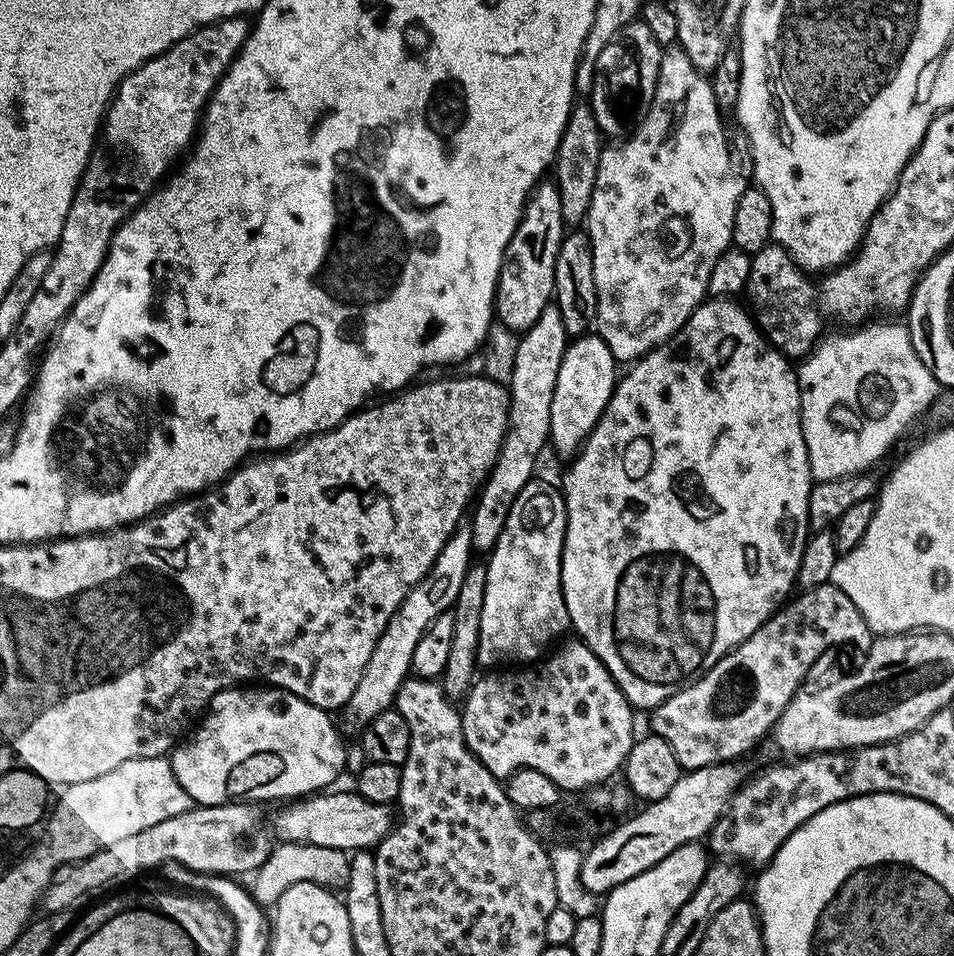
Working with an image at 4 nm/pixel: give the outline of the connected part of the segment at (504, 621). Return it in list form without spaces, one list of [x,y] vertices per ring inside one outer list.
[[[534,478],[526,486],[522,486],[522,494],[514,498],[514,506],[510,506],[510,518],[506,518],[506,526],[486,560],[486,599],[482,602],[482,626],[478,630],[476,655],[477,665],[481,669],[496,670],[517,662],[539,661],[549,651],[548,643],[556,639],[559,641],[559,636],[564,631],[569,631],[570,621],[560,577],[565,530],[563,491],[557,485],[555,488],[540,478]]]

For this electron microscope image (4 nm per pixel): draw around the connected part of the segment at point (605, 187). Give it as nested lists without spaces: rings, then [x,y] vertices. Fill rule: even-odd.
[[[672,46],[664,52],[664,57],[660,63],[660,73],[658,74],[658,86],[654,90],[654,98],[652,99],[652,105],[647,114],[642,118],[642,122],[636,125],[635,132],[631,136],[627,137],[623,142],[617,143],[616,148],[605,147],[601,154],[601,161],[598,163],[598,176],[597,182],[594,183],[593,200],[590,202],[588,215],[586,217],[586,231],[588,233],[588,242],[592,246],[592,261],[594,262],[594,286],[596,287],[596,318],[594,321],[594,332],[602,338],[602,342],[606,342],[606,346],[610,346],[610,354],[614,354],[614,358],[617,362],[635,362],[640,359],[641,356],[657,348],[660,344],[665,344],[667,340],[671,340],[672,335],[677,330],[684,327],[687,324],[688,319],[694,314],[694,310],[703,304],[708,296],[708,279],[710,278],[710,270],[714,270],[714,262],[718,262],[718,258],[721,254],[729,248],[732,242],[732,227],[734,226],[734,210],[738,206],[738,198],[742,198],[744,189],[746,187],[746,181],[736,173],[736,168],[732,165],[732,152],[728,149],[728,136],[724,133],[724,120],[722,117],[722,109],[716,105],[716,99],[714,98],[714,90],[712,89],[712,81],[705,73],[697,70],[695,66],[690,62],[690,58],[686,58],[684,51],[679,46]]]

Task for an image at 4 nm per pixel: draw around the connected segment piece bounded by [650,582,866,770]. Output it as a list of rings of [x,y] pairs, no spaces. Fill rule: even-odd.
[[[831,582],[801,591],[799,595],[777,608],[765,624],[758,626],[758,630],[754,630],[754,634],[737,648],[728,651],[705,676],[699,676],[666,698],[666,702],[651,709],[651,731],[670,742],[670,750],[674,750],[674,758],[678,758],[681,769],[732,762],[737,759],[735,756],[750,751],[763,736],[765,739],[771,733],[796,691],[805,683],[804,675],[819,662],[820,655],[830,651],[835,644],[844,644],[860,631],[865,631],[866,625],[858,606],[854,606],[854,602],[850,602],[850,598],[846,598],[846,594]]]

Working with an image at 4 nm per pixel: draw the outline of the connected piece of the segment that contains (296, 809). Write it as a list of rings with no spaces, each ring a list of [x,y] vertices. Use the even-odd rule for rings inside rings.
[[[336,790],[313,794],[281,807],[284,809],[273,818],[272,824],[270,823],[275,839],[280,842],[330,847],[351,854],[357,850],[375,849],[376,845],[382,842],[382,838],[390,834],[394,823],[394,812],[389,805],[370,802],[354,790],[332,791]]]

